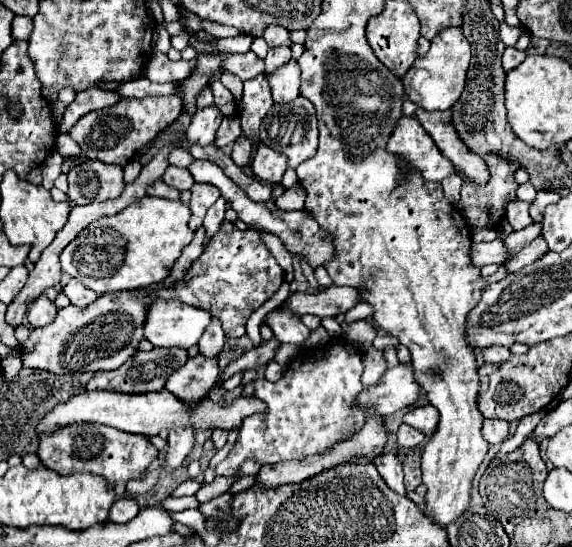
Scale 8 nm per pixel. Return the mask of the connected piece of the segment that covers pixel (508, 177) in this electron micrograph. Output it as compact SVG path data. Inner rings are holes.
M487 155L485 163L487 163L487 167L491 171L489 183L484 186L475 186L469 185L469 183L465 183L464 181L460 193L461 199L457 203L461 204L463 217L467 219L469 227L473 227L473 229L475 227L477 229L481 229L481 227L493 227L493 229L497 229L501 225L501 221L505 219L505 209L507 209L509 201L513 201L517 197L515 191L519 187L519 183L513 177L515 171L519 169L519 165L515 161L507 161L507 159L499 157L499 155Z

